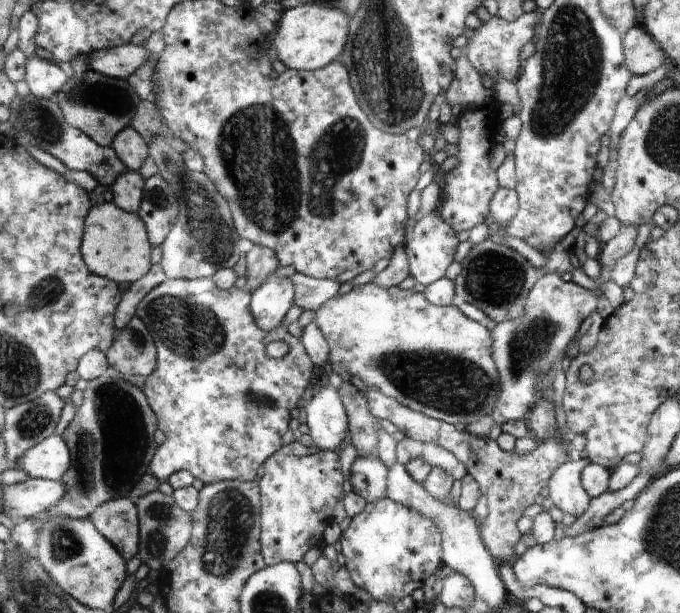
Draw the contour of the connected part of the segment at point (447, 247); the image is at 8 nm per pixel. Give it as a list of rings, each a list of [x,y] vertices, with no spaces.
[[[437,213],[418,215],[412,236],[404,247],[409,264],[409,272],[416,283],[428,286],[446,274],[446,268],[455,261],[455,252],[460,244],[457,232],[452,230]]]

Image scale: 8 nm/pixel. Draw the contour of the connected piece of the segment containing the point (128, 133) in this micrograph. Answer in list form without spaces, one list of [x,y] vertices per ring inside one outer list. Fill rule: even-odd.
[[[131,126],[115,137],[112,147],[126,164],[128,170],[134,172],[139,172],[140,166],[149,156],[148,145]]]

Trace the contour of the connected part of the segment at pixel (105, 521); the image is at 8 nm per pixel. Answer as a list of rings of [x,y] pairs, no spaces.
[[[116,498],[100,506],[90,515],[90,522],[99,528],[105,537],[112,537],[112,542],[124,552],[124,558],[132,559],[138,551],[138,508],[125,498]]]

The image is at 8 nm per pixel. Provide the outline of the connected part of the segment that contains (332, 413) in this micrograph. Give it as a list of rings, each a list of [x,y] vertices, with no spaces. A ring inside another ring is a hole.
[[[330,385],[316,387],[304,410],[313,444],[320,450],[336,450],[343,446],[349,424],[336,388]]]

